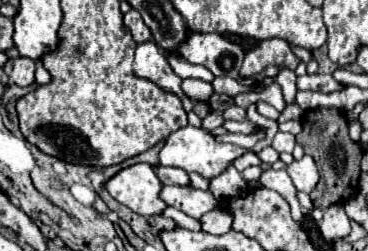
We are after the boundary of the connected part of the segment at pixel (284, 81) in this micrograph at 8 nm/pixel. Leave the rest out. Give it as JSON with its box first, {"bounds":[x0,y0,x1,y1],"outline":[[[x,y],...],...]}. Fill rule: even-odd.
{"bounds":[273,68,297,104],"outline":[[[287,68],[279,70],[279,76],[273,80],[273,82],[277,82],[277,84],[281,86],[281,90],[283,90],[283,98],[285,98],[287,104],[293,104],[293,102],[295,102],[295,92],[297,92],[295,80],[297,80],[295,72],[287,72]]]}

